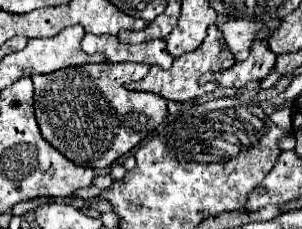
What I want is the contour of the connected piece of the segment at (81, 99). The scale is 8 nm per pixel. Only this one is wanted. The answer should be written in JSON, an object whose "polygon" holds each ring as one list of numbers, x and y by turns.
{"polygon":[[104,62,70,66,50,74,32,76,34,114,40,134,74,164,94,170,112,166,114,160,146,140,168,114,162,96,124,88,128,80,140,80,146,72,148,66,138,62]]}

